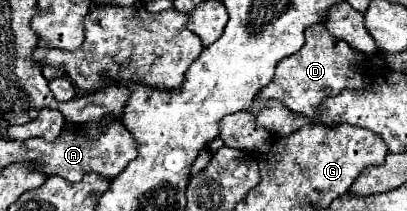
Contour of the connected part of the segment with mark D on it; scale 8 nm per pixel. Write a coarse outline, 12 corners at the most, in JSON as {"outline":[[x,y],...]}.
{"outline":[[322,23],[258,93],[312,117],[324,97],[360,89],[354,49]]}

